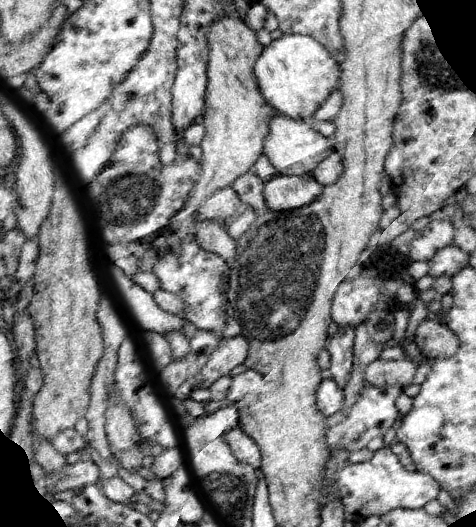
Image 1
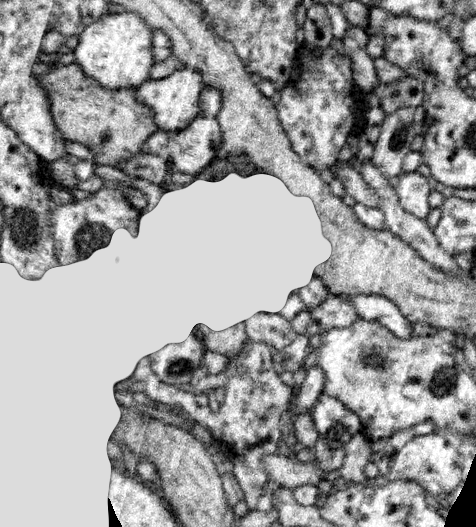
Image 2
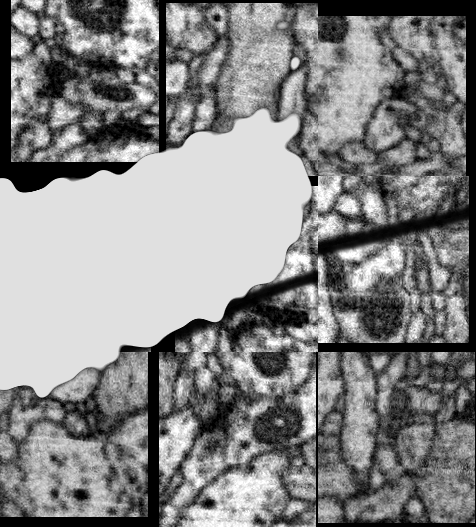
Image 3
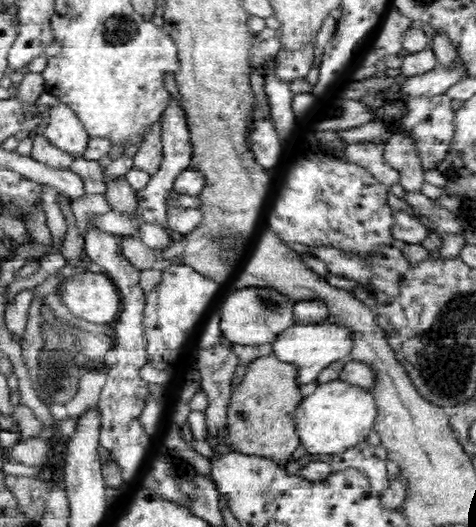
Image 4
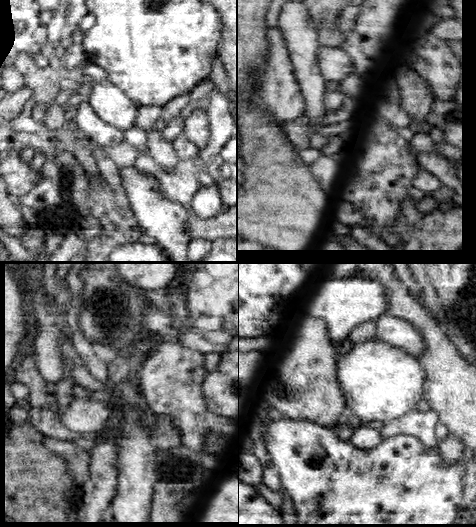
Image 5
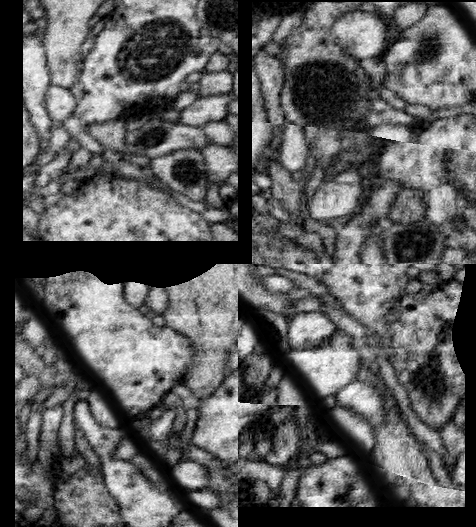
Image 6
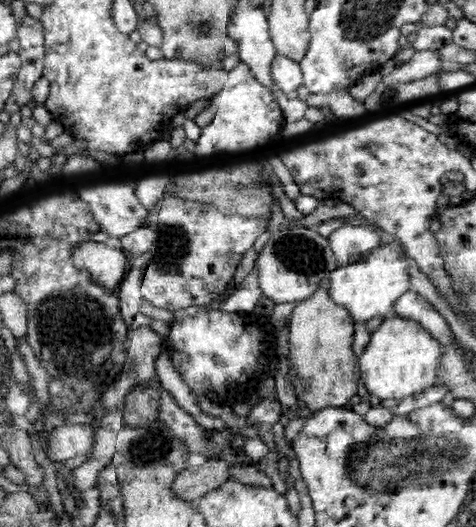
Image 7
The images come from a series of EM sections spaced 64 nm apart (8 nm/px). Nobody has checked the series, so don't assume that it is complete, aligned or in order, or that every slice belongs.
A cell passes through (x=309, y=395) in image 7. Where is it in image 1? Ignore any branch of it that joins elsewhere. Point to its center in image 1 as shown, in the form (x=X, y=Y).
(x=237, y=113)

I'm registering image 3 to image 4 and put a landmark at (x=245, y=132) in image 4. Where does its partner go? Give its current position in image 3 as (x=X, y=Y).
(x=227, y=102)

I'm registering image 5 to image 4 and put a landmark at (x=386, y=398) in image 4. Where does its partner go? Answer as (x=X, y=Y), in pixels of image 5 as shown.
(x=426, y=362)

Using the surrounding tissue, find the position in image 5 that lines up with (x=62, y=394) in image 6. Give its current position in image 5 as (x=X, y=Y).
(x=66, y=95)

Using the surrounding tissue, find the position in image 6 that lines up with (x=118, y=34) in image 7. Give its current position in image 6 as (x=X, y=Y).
(x=124, y=305)

